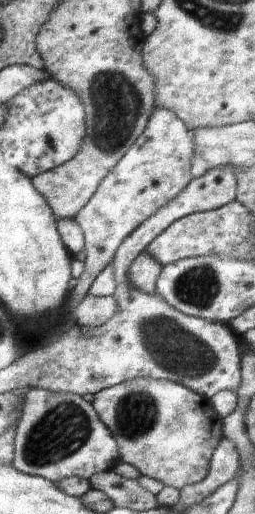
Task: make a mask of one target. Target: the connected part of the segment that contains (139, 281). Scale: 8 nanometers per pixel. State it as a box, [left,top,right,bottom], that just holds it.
[126,252,161,295]

